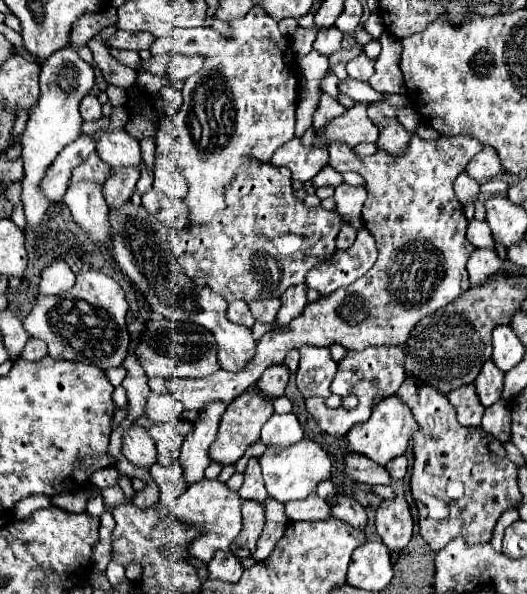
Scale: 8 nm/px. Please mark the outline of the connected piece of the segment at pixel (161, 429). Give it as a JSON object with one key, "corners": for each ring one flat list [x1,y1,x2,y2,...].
{"corners":[[173,420,167,424,151,426,147,432,155,440,157,452,159,452,159,464,167,464,167,460,177,460,181,452,181,444,191,430,191,422,187,420]]}

